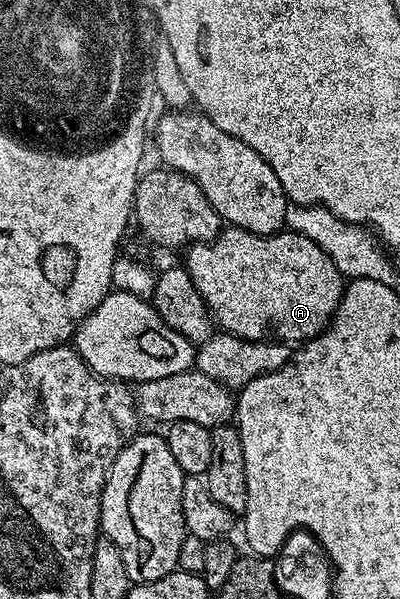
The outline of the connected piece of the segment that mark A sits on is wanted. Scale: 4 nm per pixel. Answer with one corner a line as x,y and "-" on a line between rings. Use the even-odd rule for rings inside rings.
225,227
212,240
206,244
194,244
187,249
188,257
182,261
183,267
187,269
190,278
194,282
194,286
198,290
198,294
204,299
204,305
207,306
209,313
217,325
220,324
225,333
230,336
237,336
243,340
262,340
269,335
268,328
273,328
277,332
275,335
284,342
303,342
312,340
328,329
328,325
332,322
332,317
336,314
336,307
340,305
340,299
344,293
346,283
345,277
341,276
338,266
334,266
334,262
330,262
330,258
318,246
314,246
314,242
310,242
310,238
306,238
297,232
289,232
281,230
272,236
263,236
262,234
254,234
250,230
242,230
241,228

